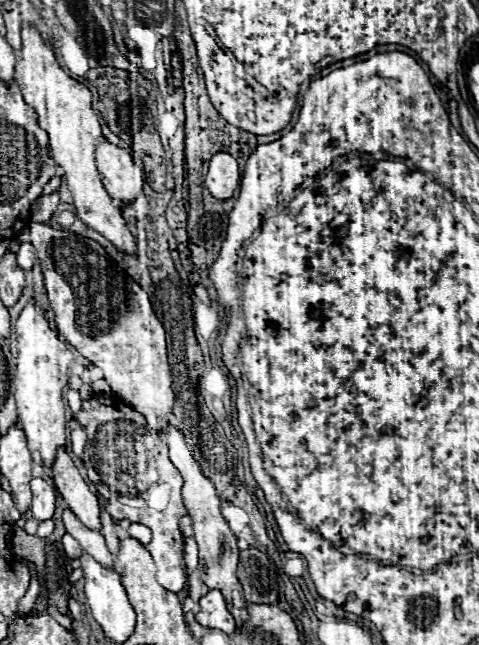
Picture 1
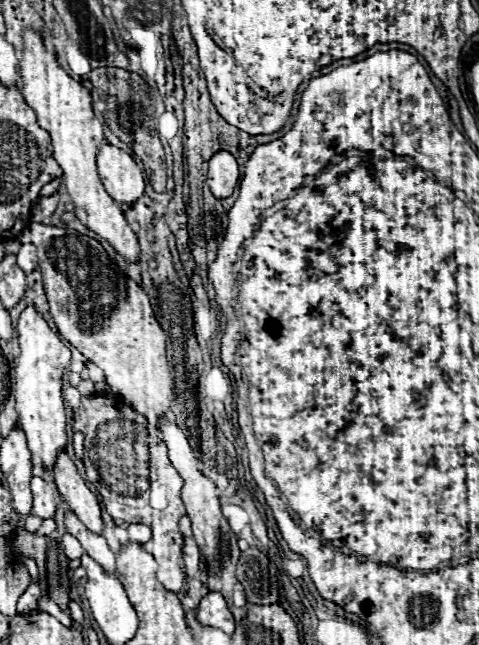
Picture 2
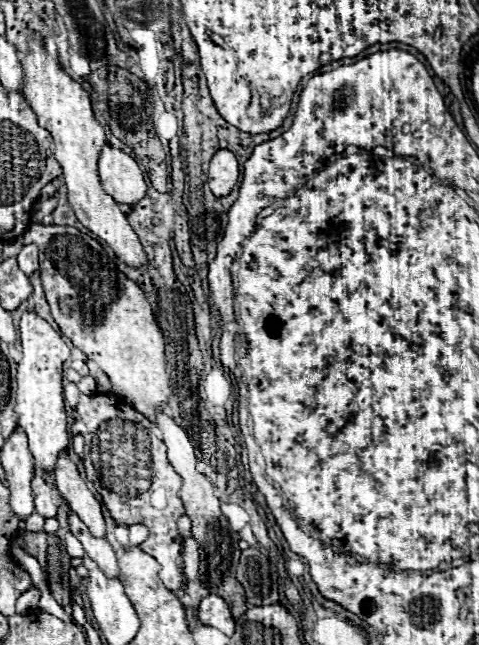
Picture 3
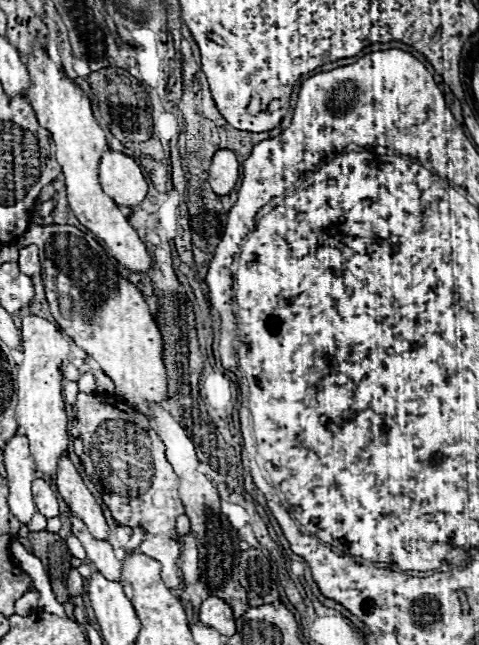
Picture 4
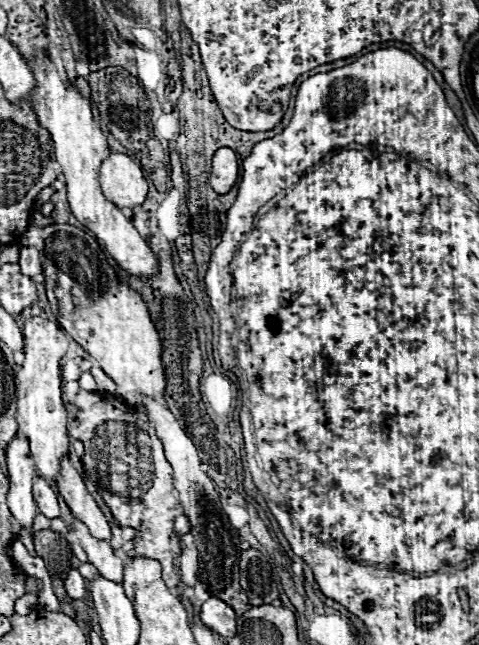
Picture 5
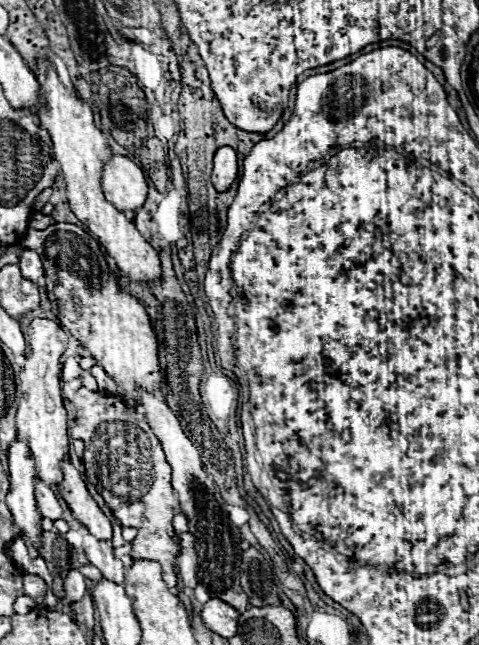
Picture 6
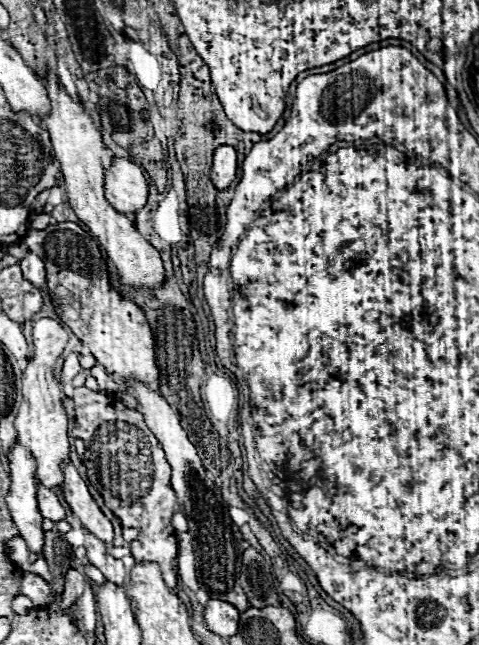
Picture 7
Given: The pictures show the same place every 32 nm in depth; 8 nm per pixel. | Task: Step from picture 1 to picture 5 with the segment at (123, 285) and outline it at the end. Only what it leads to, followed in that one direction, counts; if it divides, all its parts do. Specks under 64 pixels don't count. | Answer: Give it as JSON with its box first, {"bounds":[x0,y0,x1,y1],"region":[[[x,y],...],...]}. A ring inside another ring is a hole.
{"bounds":[20,224,166,408],"region":[[[52,224],[46,228],[30,226],[20,238],[20,244],[38,248],[42,256],[46,296],[48,296],[52,314],[56,316],[62,330],[68,332],[116,382],[116,396],[124,398],[128,404],[134,404],[136,408],[144,408],[144,398],[154,398],[154,400],[164,398],[166,376],[164,376],[162,358],[160,358],[162,346],[160,346],[158,330],[148,314],[148,306],[140,298],[140,294],[128,284],[126,284],[126,292],[122,292],[122,280],[118,278],[114,268],[108,264],[108,258],[104,250],[98,246],[98,242],[76,226]]]}

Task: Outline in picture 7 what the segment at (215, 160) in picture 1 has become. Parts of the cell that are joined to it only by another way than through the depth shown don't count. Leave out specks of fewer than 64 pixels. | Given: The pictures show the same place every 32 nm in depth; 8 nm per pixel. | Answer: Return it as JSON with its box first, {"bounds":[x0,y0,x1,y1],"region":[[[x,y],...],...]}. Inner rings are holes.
{"bounds":[212,146,236,190],"region":[[[218,146],[214,152],[214,164],[212,164],[212,184],[218,190],[226,190],[230,186],[230,182],[236,178],[236,150],[232,146]]]}

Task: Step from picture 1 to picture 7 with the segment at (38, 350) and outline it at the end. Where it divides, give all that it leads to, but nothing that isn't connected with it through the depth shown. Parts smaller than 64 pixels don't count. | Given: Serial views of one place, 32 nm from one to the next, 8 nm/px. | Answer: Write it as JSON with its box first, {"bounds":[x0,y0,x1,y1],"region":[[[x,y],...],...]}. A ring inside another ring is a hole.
{"bounds":[16,318,70,488],"region":[[[40,318],[34,320],[32,344],[34,344],[34,352],[28,358],[28,366],[24,368],[21,379],[16,382],[16,397],[19,405],[16,430],[18,430],[18,442],[24,444],[36,458],[38,464],[36,478],[48,488],[56,488],[64,482],[62,464],[68,462],[68,454],[70,454],[70,444],[66,434],[66,410],[62,408],[62,400],[60,400],[60,382],[54,378],[56,360],[60,358],[60,354],[68,344],[68,332],[56,320]]]}

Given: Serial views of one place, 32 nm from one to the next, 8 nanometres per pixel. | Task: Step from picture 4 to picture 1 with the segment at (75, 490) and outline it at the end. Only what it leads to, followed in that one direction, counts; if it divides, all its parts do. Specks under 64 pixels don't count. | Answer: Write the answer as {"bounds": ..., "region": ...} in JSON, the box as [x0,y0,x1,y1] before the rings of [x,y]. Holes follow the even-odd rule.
{"bounds":[52,448,100,530],"region":[[[58,448],[56,460],[52,464],[52,478],[60,496],[68,502],[70,510],[92,530],[100,530],[100,506],[98,498],[90,492],[88,484],[82,480],[78,468],[64,448]]]}

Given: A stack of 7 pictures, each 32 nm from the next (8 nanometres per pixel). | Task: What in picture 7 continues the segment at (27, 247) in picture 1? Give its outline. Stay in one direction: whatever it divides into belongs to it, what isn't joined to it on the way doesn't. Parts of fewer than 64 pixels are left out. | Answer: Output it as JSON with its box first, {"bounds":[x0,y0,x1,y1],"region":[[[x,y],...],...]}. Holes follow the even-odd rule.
{"bounds":[20,252,46,288],"region":[[[28,252],[22,260],[20,260],[20,268],[22,268],[22,274],[26,276],[26,280],[30,280],[34,286],[38,286],[38,288],[42,288],[44,284],[46,284],[46,272],[44,272],[44,262],[36,256],[36,254],[32,254],[32,252]]]}

